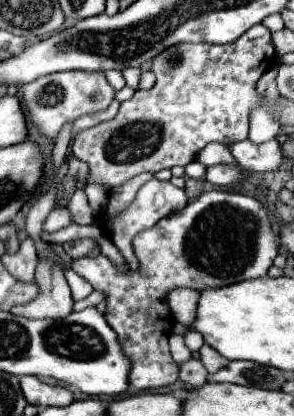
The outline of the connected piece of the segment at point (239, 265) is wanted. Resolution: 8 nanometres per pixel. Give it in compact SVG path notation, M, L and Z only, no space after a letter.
M209 191L191 201L183 211L161 219L155 227L141 231L135 237L135 255L139 259L139 271L121 273L117 271L105 255L97 257L83 257L73 259L71 269L83 275L93 289L105 293L107 309L105 319L109 327L117 333L117 341L121 345L123 355L135 363L129 371L129 385L135 389L155 389L163 385L171 385L179 377L179 365L173 361L167 345L169 333L163 333L163 321L169 319L169 309L165 305L165 295L173 287L191 287L191 289L203 289L203 287L223 287L231 285L235 281L243 279L257 279L265 277L269 267L273 265L273 259L277 257L277 237L271 227L271 219L267 209L253 197L241 195L241 193L221 193L221 191Z

